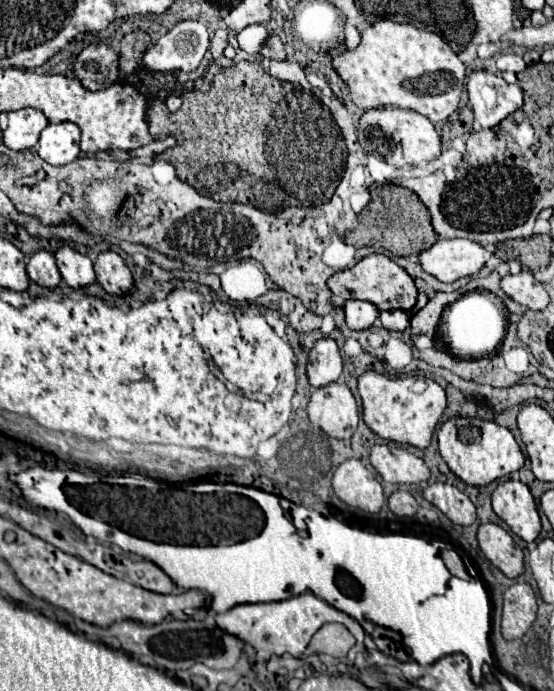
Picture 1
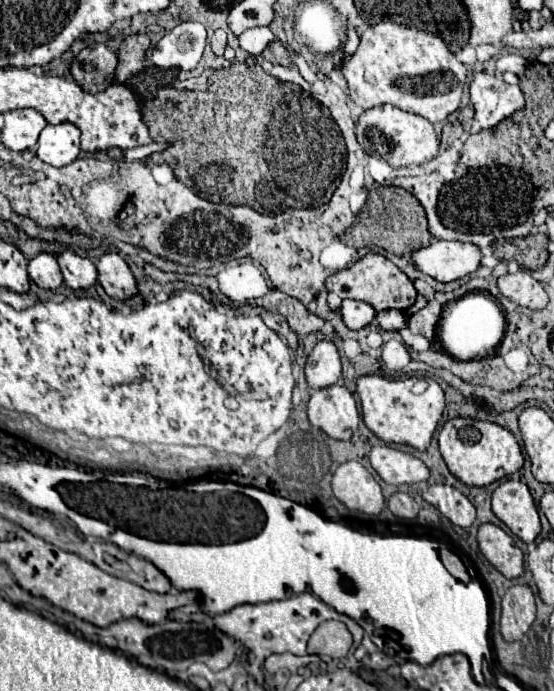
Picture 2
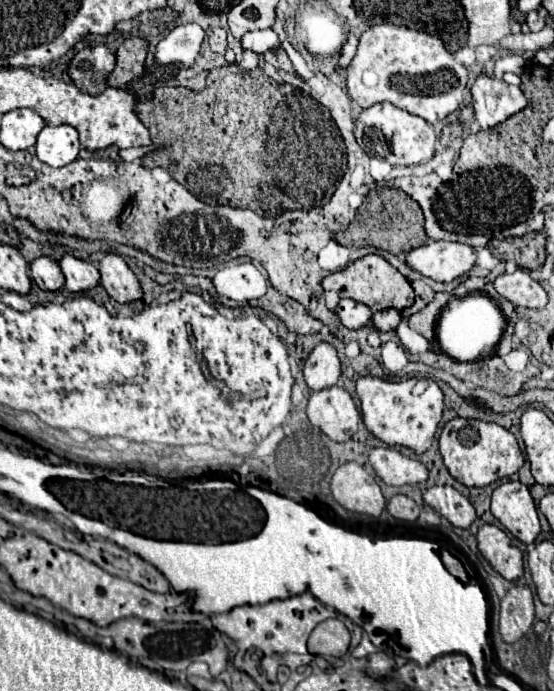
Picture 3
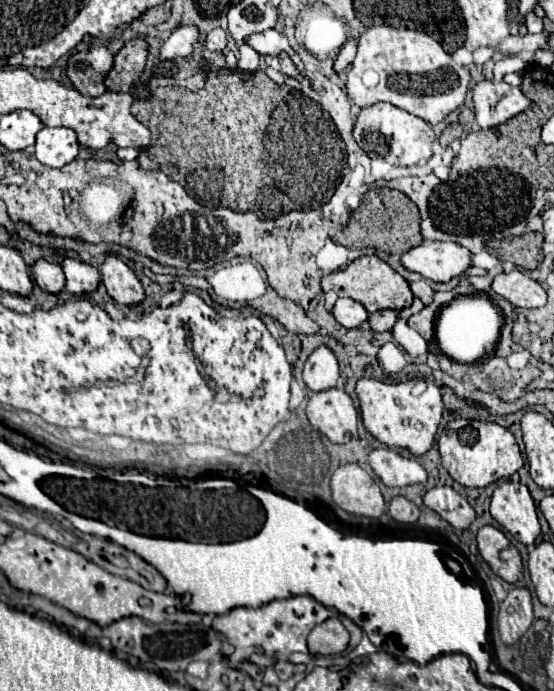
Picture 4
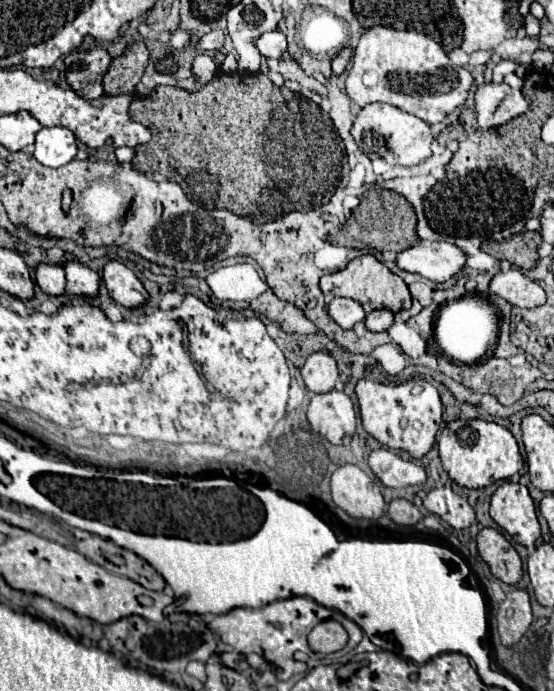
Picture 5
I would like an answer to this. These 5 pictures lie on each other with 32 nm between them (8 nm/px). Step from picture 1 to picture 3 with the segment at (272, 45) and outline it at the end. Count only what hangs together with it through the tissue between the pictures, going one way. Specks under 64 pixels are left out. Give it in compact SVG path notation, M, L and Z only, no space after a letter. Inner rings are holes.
M276 48L276 50L268 50L268 52L264 52L264 60L270 62L274 68L284 68L284 70L288 70L288 72L294 70L290 58L286 56L286 52L284 52L282 48Z

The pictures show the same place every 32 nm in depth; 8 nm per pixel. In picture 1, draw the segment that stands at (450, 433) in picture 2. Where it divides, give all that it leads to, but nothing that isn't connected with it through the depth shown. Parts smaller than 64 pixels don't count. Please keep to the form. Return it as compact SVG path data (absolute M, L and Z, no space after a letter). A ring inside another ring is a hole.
M450 418L438 430L440 454L450 466L450 470L470 486L486 486L502 476L508 476L524 466L524 454L514 438L514 434L482 418Z

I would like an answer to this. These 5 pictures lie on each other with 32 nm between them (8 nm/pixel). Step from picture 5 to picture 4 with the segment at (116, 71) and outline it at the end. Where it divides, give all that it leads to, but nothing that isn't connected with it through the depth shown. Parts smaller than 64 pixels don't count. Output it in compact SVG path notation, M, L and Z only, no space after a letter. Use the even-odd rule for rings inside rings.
M142 38L128 40L114 58L114 68L108 72L104 84L108 90L130 90L140 80L148 56L148 44Z

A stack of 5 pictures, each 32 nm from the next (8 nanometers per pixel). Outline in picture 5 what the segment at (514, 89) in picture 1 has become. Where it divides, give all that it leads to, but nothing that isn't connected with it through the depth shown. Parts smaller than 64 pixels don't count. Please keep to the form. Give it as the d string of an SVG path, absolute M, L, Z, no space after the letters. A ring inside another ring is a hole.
M488 82L476 88L474 94L478 126L482 130L496 128L506 124L508 120L524 114L528 110L528 102L520 90L510 88L508 84Z

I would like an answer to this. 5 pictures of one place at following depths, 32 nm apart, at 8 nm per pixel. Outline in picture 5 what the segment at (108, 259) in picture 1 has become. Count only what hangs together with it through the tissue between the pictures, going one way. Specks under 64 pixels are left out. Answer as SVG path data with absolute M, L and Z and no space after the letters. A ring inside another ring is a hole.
M120 260L106 262L106 266L102 268L102 280L116 304L136 308L148 300L148 292L144 290L142 282Z

